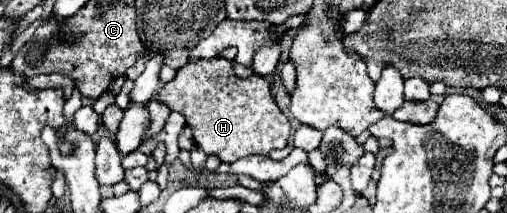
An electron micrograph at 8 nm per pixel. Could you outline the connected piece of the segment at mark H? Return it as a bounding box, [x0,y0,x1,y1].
[157,58,291,162]

